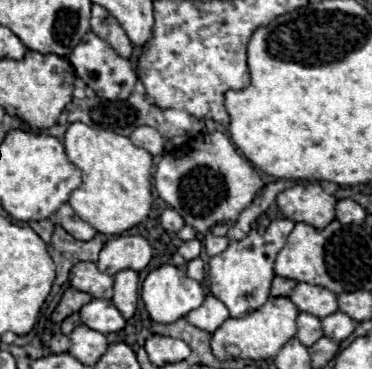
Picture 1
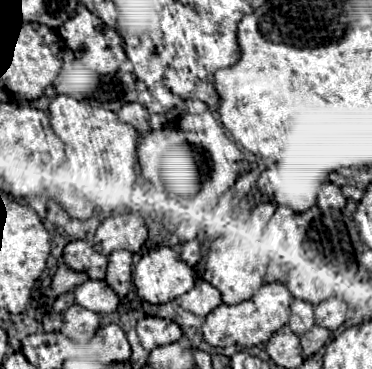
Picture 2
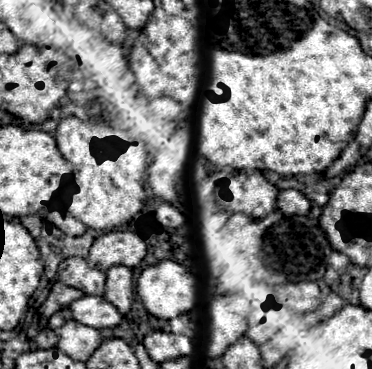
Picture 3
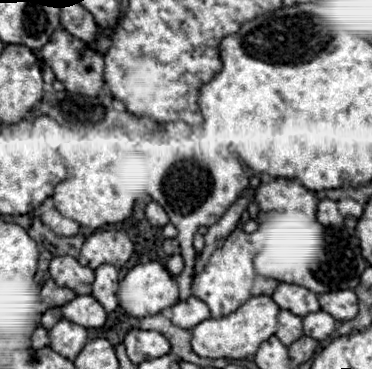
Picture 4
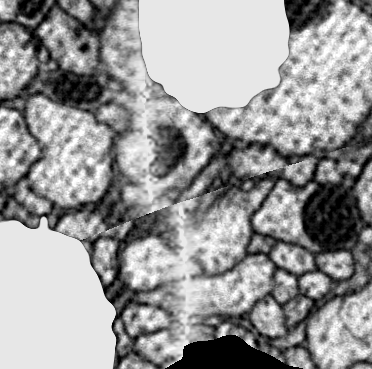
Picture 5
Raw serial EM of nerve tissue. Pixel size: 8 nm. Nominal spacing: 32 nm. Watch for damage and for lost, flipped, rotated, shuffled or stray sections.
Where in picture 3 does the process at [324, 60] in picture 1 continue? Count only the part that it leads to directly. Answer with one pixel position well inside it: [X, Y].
[276, 88]

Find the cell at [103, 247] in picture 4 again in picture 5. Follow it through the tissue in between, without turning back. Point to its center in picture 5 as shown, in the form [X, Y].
[84, 227]

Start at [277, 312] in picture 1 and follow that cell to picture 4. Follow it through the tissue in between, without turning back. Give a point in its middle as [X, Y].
[240, 336]

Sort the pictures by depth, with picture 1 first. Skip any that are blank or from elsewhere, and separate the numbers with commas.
1, 3, 2, 5, 4

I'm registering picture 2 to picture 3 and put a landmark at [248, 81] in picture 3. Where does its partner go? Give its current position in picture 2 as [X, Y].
[293, 74]

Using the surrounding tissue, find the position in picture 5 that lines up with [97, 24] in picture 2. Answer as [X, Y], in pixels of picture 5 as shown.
[73, 24]

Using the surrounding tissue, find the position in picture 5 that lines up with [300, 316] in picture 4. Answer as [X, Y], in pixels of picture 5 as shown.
[296, 274]

